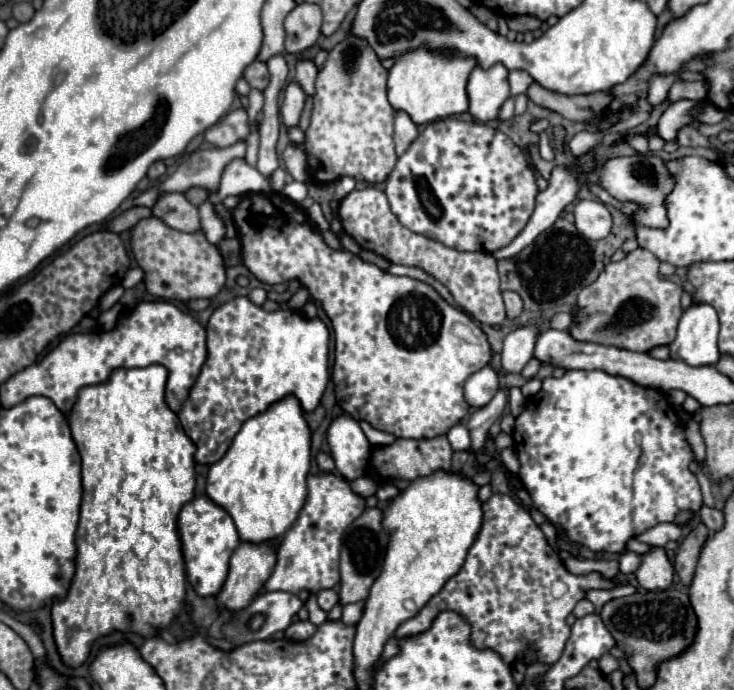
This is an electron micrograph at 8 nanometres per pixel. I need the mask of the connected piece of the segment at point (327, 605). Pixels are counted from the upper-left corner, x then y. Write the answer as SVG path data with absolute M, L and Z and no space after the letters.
M322 590L316 594L318 596L318 606L324 610L324 612L330 612L332 606L338 602L338 594L334 590Z

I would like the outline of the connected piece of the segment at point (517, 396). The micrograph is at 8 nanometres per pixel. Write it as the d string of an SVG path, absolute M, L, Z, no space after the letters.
M510 388L510 414L518 416L524 410L524 396L520 388Z

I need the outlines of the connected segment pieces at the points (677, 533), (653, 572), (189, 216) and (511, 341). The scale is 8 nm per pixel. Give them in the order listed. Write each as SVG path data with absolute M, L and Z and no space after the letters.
M658 524L638 536L638 540L648 542L652 546L666 546L668 542L678 542L682 538L682 528L678 524Z
M654 548L648 554L644 554L642 564L636 570L636 580L640 588L648 592L668 590L672 586L672 576L674 576L674 568L666 558L664 548Z
M166 194L152 208L154 216L175 230L196 234L202 232L198 208L186 200L184 194Z
M528 324L512 330L504 338L504 348L502 348L502 368L508 372L520 372L526 362L534 354L536 340L540 336L540 326L538 324Z

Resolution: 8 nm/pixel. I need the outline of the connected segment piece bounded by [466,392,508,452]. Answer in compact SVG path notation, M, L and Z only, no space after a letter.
M500 392L498 396L494 396L490 400L490 404L486 404L484 408L480 408L478 412L474 412L470 416L466 426L468 426L470 436L472 436L472 450L474 452L478 452L484 446L484 438L486 438L490 426L504 414L506 402L508 402L508 396L504 392Z

